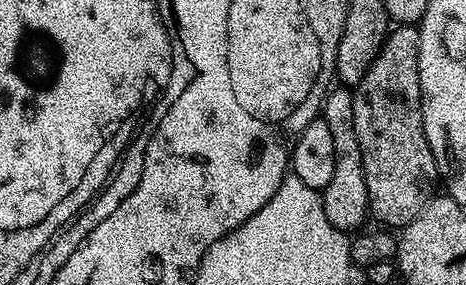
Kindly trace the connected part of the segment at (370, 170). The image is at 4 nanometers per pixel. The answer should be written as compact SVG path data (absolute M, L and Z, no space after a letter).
M396 26L389 31L388 36L384 39L382 50L378 58L366 70L366 78L354 86L352 97L354 98L354 130L358 138L358 146L362 150L362 166L364 167L364 177L366 178L366 190L368 191L368 207L373 217L377 216L381 220L381 225L387 226L392 230L403 229L404 225L409 224L423 210L425 204L432 199L436 180L438 184L438 169L436 159L430 150L430 142L426 142L426 130L422 122L422 102L420 101L420 71L418 70L418 50L420 49L420 30L416 26Z

